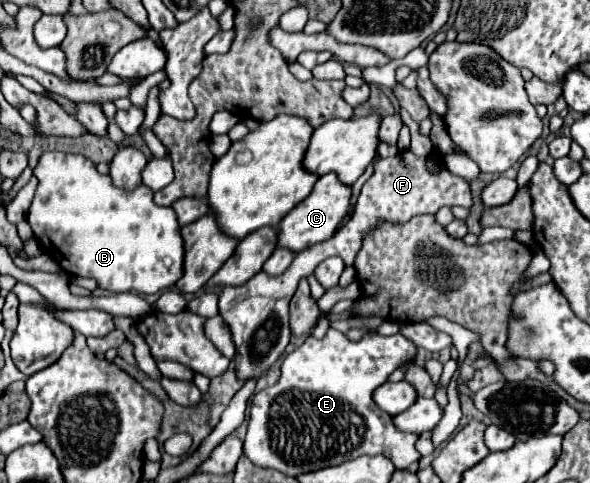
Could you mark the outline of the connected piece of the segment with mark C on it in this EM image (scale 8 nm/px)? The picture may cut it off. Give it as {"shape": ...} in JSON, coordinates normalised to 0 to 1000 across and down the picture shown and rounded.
{"shape":[[[551,360],[534,377],[534,389],[527,393],[527,402],[507,418],[476,460],[473,460],[473,497],[469,505],[476,513],[490,513],[497,526],[527,513],[531,505],[544,501],[544,497],[558,497],[558,489],[564,489],[564,480],[571,476],[575,455],[585,447],[588,431],[592,431],[592,406],[595,406],[595,389],[578,381],[571,373],[571,364]]]}

